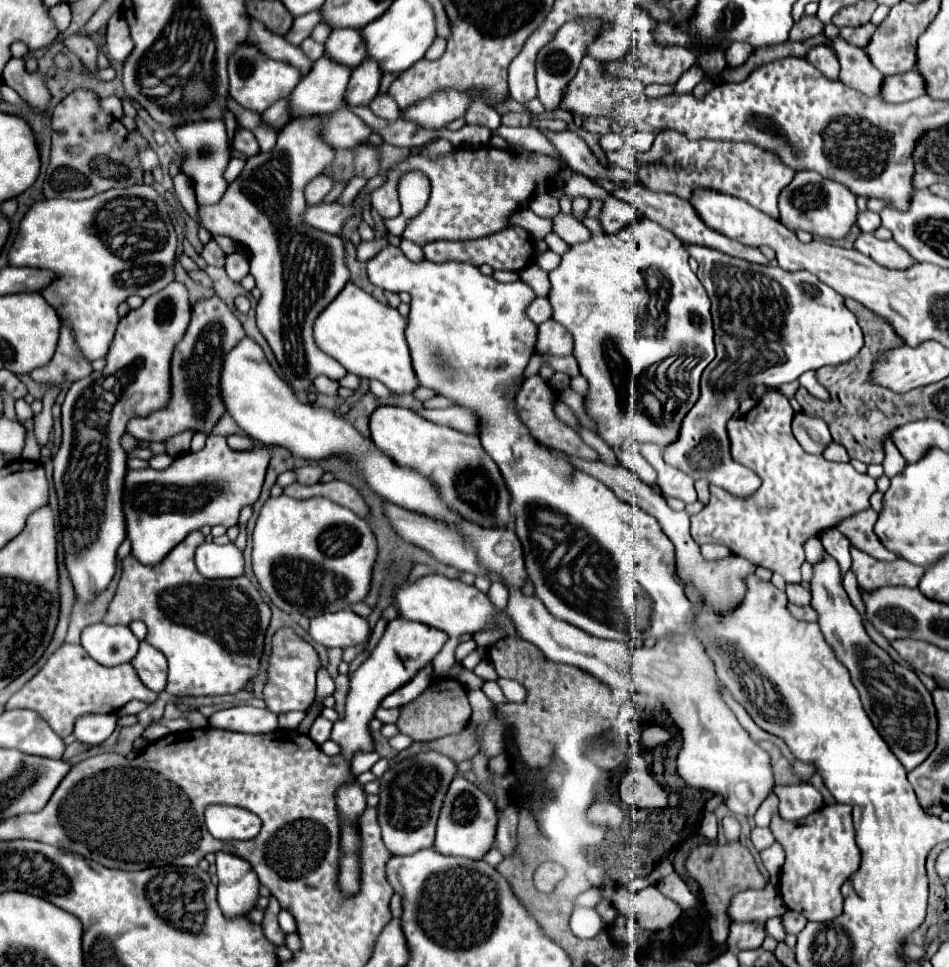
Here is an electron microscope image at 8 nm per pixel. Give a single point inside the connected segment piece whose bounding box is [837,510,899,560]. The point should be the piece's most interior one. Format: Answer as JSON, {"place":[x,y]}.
{"place":[859,529]}

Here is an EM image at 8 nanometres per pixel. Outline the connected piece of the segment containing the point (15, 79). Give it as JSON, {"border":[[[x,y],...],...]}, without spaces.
{"border":[[[11,58],[7,62],[5,72],[3,72],[3,80],[33,108],[39,108],[39,110],[47,108],[51,96],[49,96],[45,82],[43,82],[43,76],[39,72],[27,72],[23,58]]]}

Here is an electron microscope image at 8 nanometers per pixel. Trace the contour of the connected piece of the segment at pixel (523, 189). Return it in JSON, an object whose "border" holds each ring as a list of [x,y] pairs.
{"border":[[[497,148],[455,150],[437,160],[429,160],[423,154],[407,156],[401,164],[387,172],[387,182],[371,194],[371,204],[383,218],[395,218],[401,212],[397,184],[401,176],[411,170],[419,170],[429,178],[431,198],[423,214],[407,224],[403,238],[425,246],[433,240],[481,238],[487,236],[487,230],[491,230],[493,234],[507,228],[509,216],[517,210],[519,204],[523,206],[533,194],[541,190],[543,176],[557,172],[559,162],[537,152],[525,158],[521,154],[511,154],[509,150]]]}

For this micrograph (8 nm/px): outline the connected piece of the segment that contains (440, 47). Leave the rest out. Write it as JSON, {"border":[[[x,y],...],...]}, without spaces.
{"border":[[[437,36],[437,38],[435,38],[435,42],[431,44],[431,50],[427,50],[425,58],[427,58],[427,60],[437,60],[439,56],[443,56],[443,52],[445,52],[445,44],[447,44],[447,42],[445,42],[443,38],[439,38],[439,36]]]}

